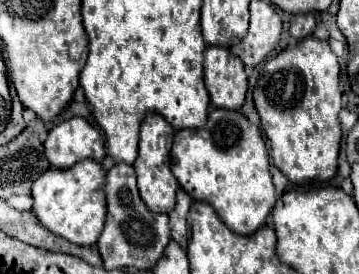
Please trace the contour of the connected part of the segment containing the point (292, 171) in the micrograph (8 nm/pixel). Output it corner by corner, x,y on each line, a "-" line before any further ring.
316,36
302,38
294,48
282,50
278,56
264,64
264,70
254,88
254,106
260,114
260,126
272,142
270,154
274,164
288,176
288,180
300,184
304,180
330,180
338,168
340,152
340,122
338,112
342,110
342,90
340,90
340,64
330,50
328,40

